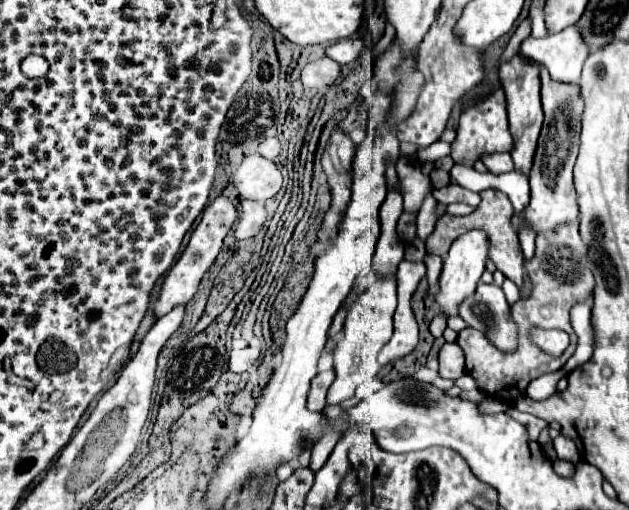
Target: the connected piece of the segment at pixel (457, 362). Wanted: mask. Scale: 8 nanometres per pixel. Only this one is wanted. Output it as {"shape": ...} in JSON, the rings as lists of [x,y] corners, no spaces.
{"shape":[[[446,343],[446,345],[442,347],[438,361],[440,361],[438,373],[440,373],[440,377],[444,377],[444,379],[446,379],[446,377],[457,378],[462,375],[463,371],[466,371],[466,369],[464,369],[464,353],[462,353],[460,347],[454,345],[454,343]]]}

